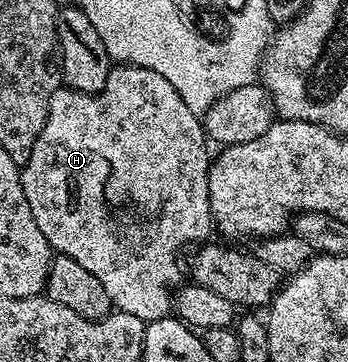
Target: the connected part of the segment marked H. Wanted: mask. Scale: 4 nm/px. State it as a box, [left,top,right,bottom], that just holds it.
[20,64,212,322]

